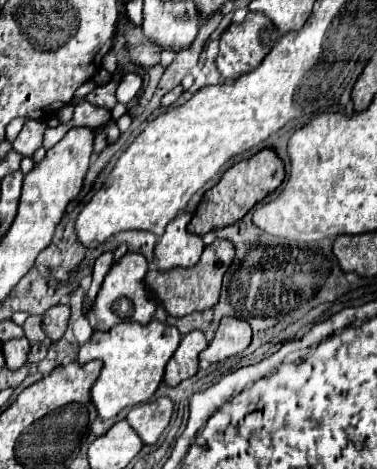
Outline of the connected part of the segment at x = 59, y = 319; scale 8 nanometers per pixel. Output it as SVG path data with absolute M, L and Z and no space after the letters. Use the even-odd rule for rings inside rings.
M57 304L55 308L49 308L49 312L45 312L43 318L43 332L53 340L61 340L63 334L65 334L65 328L67 328L67 322L69 322L69 306L67 304Z

